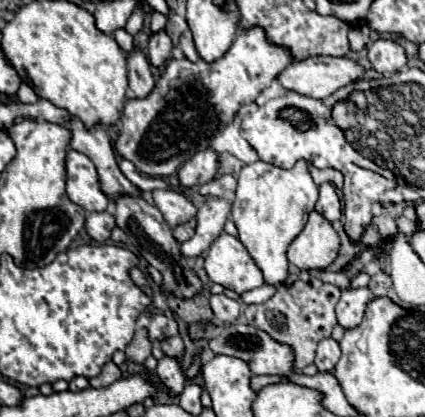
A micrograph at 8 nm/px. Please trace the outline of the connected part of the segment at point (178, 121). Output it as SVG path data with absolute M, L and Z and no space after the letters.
M262 28L238 32L232 48L214 64L172 58L146 100L126 100L124 116L120 118L122 130L114 142L118 156L130 160L138 172L154 178L174 174L186 162L184 158L208 148L214 132L234 120L240 104L256 100L290 62L286 48L270 44Z

